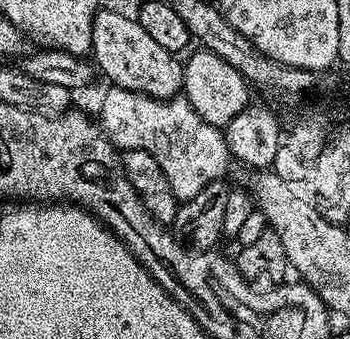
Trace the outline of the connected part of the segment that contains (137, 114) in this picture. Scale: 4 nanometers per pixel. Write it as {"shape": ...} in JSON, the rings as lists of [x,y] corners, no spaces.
{"shape":[[[111,86],[108,91],[97,113],[103,133],[116,148],[149,152],[161,164],[161,172],[165,172],[165,180],[169,180],[169,188],[173,188],[176,198],[186,200],[197,196],[201,188],[222,175],[219,173],[223,165],[232,161],[224,131],[201,120],[186,97],[150,98],[120,86]]]}

